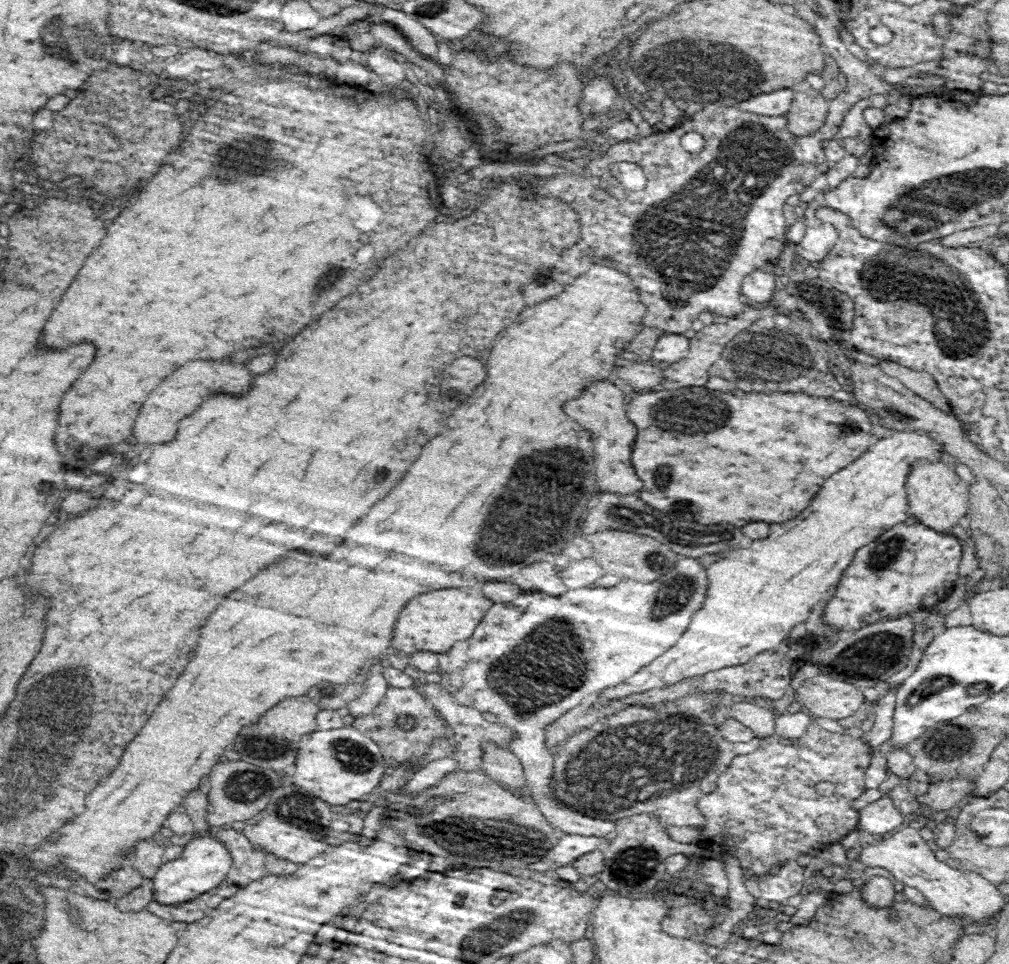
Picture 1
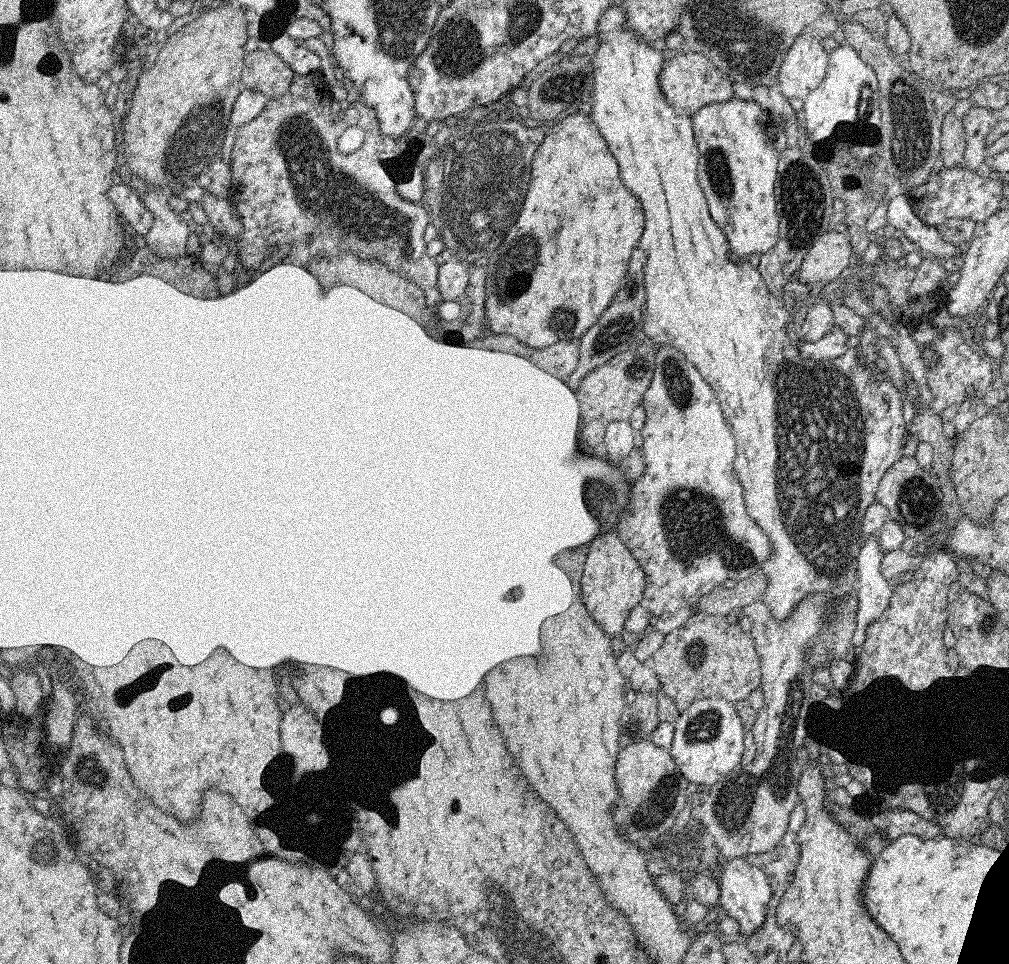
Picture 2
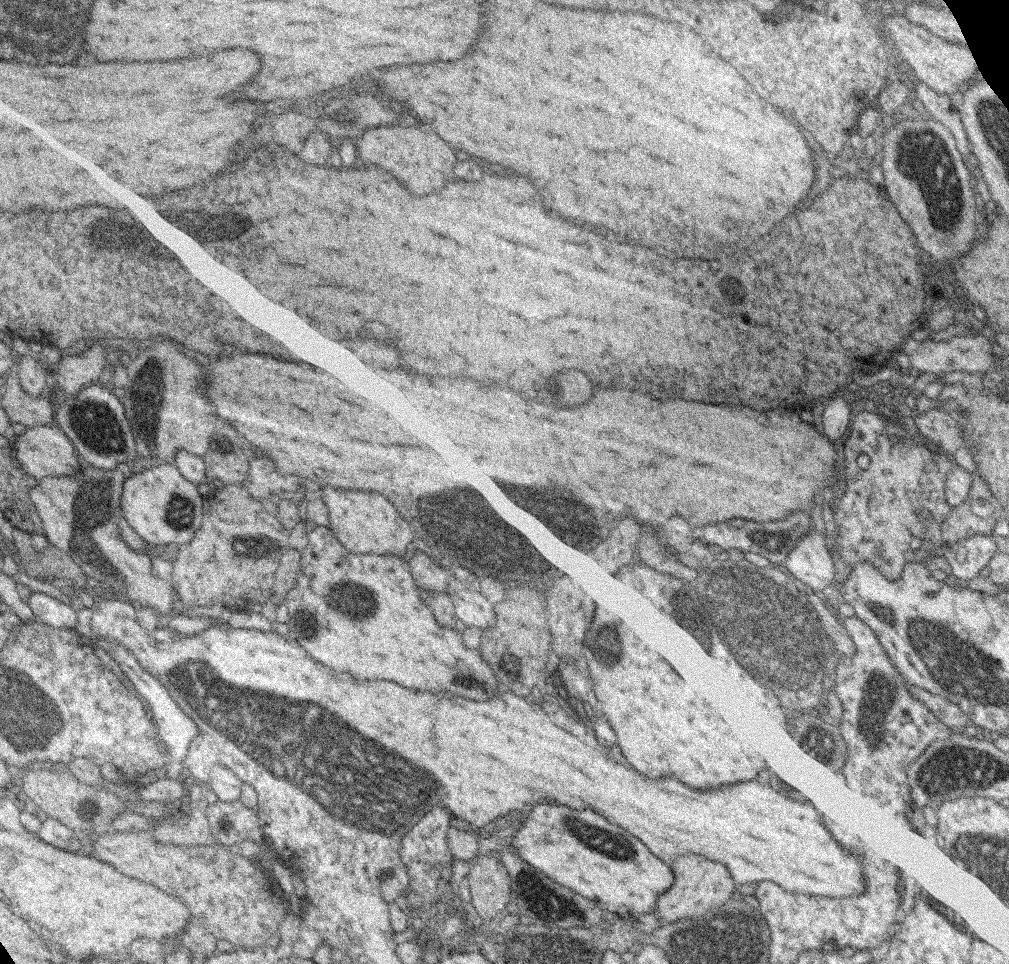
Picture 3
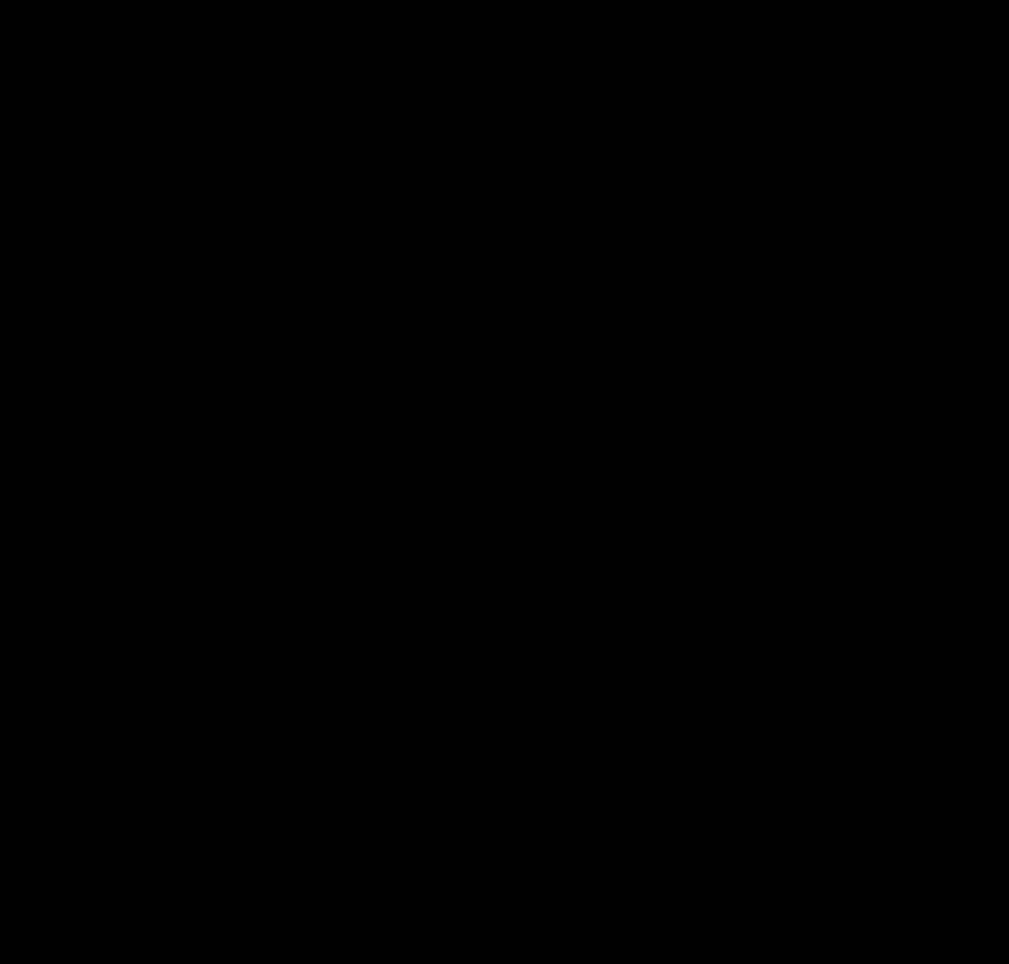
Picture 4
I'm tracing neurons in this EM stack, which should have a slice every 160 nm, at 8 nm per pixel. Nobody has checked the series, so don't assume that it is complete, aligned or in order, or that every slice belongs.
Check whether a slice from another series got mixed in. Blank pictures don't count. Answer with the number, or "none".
none

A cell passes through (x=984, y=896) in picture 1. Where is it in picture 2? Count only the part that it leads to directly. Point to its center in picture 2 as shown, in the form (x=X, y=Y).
(x=996, y=240)

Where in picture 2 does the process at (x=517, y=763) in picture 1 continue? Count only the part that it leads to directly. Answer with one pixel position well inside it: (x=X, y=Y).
(x=723, y=601)

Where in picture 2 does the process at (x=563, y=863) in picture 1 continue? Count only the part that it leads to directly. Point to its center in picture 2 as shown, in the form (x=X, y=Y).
(x=874, y=593)

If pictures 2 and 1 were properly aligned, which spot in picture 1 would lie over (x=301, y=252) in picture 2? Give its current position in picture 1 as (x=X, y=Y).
(x=645, y=209)

